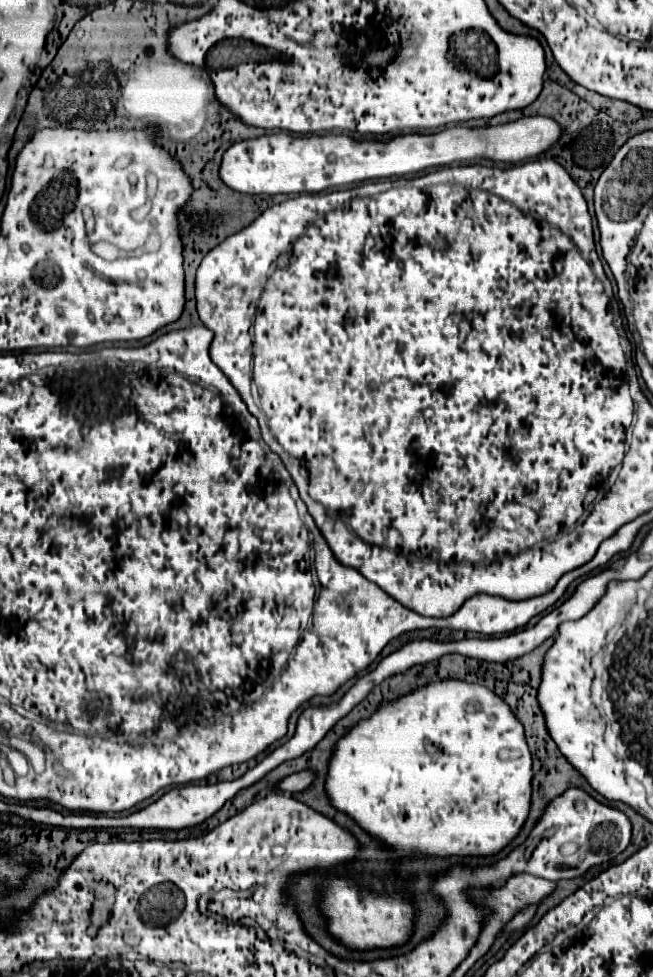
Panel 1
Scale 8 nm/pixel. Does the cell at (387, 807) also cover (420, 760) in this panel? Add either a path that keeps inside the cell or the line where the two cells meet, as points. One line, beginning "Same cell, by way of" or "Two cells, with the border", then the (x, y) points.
Same cell, by way of (400, 796), (413, 765)

